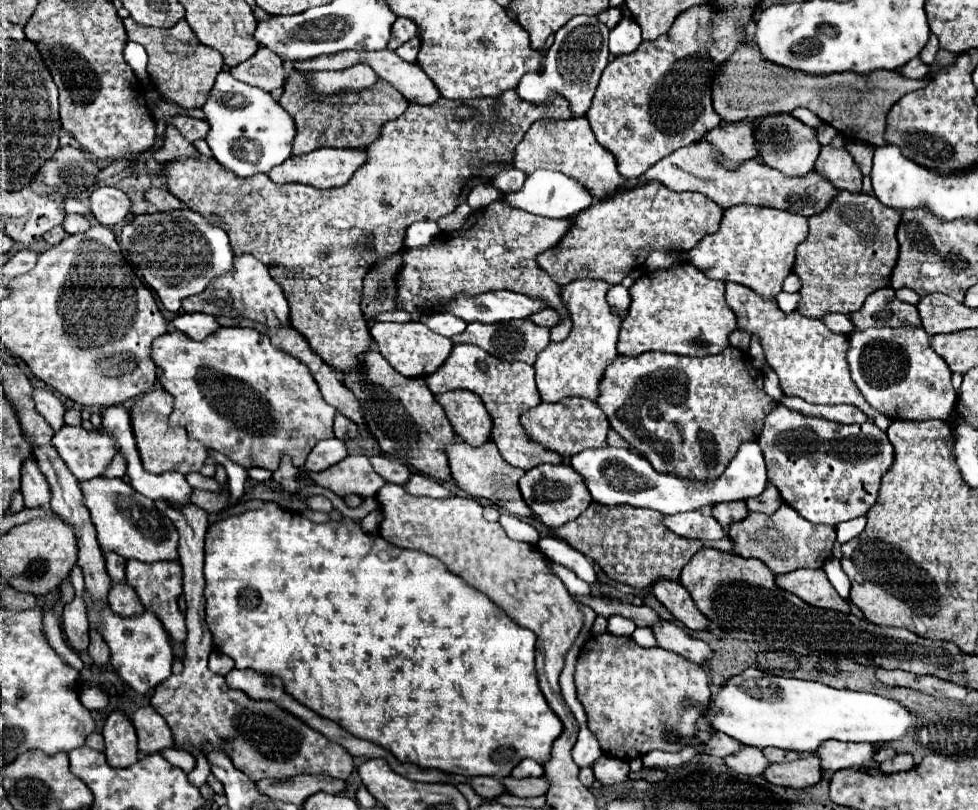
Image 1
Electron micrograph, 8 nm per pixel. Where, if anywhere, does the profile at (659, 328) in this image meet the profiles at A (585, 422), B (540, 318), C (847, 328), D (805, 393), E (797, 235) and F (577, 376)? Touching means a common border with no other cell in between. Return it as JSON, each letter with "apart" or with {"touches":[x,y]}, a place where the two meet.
{"A":"apart","B":"apart","C":"apart","D":{"touches":[730,307]},"E":{"touches":[703,272]},"F":{"touches":[618,338]}}

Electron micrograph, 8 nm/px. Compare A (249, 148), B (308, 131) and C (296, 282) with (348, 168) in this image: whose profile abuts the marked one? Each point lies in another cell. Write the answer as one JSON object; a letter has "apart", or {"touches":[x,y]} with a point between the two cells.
{"A":{"touches":[279,164]},"B":{"touches":[321,148]},"C":{"touches":[318,187]}}

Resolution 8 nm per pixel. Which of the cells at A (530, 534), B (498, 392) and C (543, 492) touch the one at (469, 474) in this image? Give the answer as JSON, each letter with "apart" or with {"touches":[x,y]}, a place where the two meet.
{"A":{"touches":[513,514]},"B":{"touches":[505,458]},"C":{"touches":[522,496]}}

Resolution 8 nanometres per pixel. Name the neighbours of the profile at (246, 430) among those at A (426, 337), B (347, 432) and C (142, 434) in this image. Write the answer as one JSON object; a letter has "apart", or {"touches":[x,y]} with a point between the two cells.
{"A":"apart","B":{"touches":[333,424]},"C":{"touches":[180,425]}}

